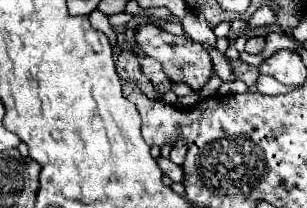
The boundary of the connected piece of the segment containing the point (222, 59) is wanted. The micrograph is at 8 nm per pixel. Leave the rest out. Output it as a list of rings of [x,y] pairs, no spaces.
[[[204,43],[204,47],[206,47],[206,51],[208,51],[210,57],[212,57],[214,75],[218,75],[218,77],[222,79],[222,83],[234,83],[234,81],[236,81],[236,75],[234,75],[234,69],[232,69],[230,59],[228,59],[224,53],[220,53],[216,47],[208,45],[208,43]]]

